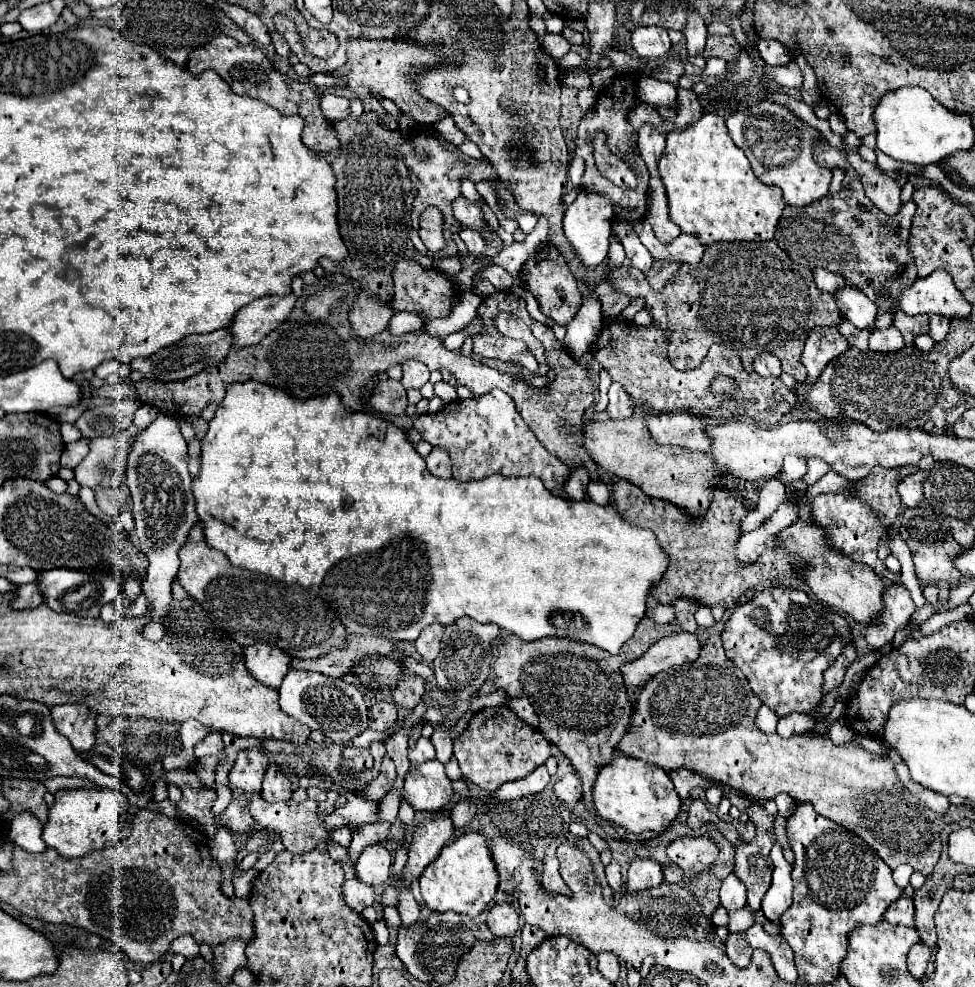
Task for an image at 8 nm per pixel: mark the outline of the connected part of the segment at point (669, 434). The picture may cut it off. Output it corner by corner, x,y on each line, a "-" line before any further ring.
645,413
647,429
657,445
679,445
685,449
709,451
709,439
705,435
705,423
689,413

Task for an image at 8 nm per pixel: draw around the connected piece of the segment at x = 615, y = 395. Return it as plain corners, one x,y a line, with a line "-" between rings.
611,385
609,389
609,405
607,405
607,413
611,419
627,419
633,415
633,399
629,395
625,395
623,387
617,387
617,385

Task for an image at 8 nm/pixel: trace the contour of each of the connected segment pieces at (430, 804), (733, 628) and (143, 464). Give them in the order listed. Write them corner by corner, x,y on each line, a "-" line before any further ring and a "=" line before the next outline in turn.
431,759
417,771
409,771
405,777
403,799
417,811
447,811
453,799
453,787
445,775
445,765
=
771,587
757,593
749,603
741,605
725,623
721,639
727,657
743,671
753,693
779,717
785,717
793,711
807,713
813,711
815,705
823,699
823,685
813,685
813,675
823,675
823,671
835,663
839,651
845,647
849,639
847,621
835,613
831,607
825,607
813,601
807,593
797,589
779,589
=
157,415
157,419
137,435
127,459
127,485
133,497
135,535
139,539
139,547
149,559
147,577
141,583
143,595
149,603
143,637
158,642
165,635
163,619
173,599
171,583
179,571
177,551
187,537
187,531
197,521
195,499
191,495
191,475
187,471
187,441
173,417

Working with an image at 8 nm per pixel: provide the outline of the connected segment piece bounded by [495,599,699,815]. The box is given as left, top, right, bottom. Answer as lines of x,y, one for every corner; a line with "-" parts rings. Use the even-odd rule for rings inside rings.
679,599
673,603
673,609
675,621
669,625
659,625
643,617
635,635
621,647
619,655
611,655
595,645
559,637
525,643
515,635
507,635
497,647
499,657
495,661
495,685
505,689
511,697
531,699
531,705
539,715
539,731
571,759
575,773
583,783
583,805
593,815
597,815
591,797
593,783
599,769
613,759
613,751
627,731
633,709
633,701
623,683
621,665
641,657
647,647
669,633
685,627
687,631
697,631
693,615
699,605
695,605
695,601

